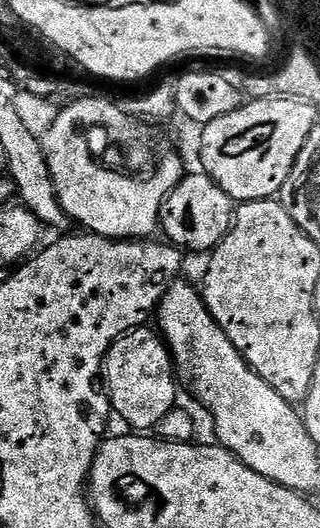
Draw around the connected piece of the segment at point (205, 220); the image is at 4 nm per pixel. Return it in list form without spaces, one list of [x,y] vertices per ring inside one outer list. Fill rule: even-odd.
[[[183,175],[182,180],[172,189],[162,203],[160,232],[169,243],[194,252],[209,253],[228,234],[234,220],[235,201],[212,177]],[[166,235],[166,236],[165,236]]]

